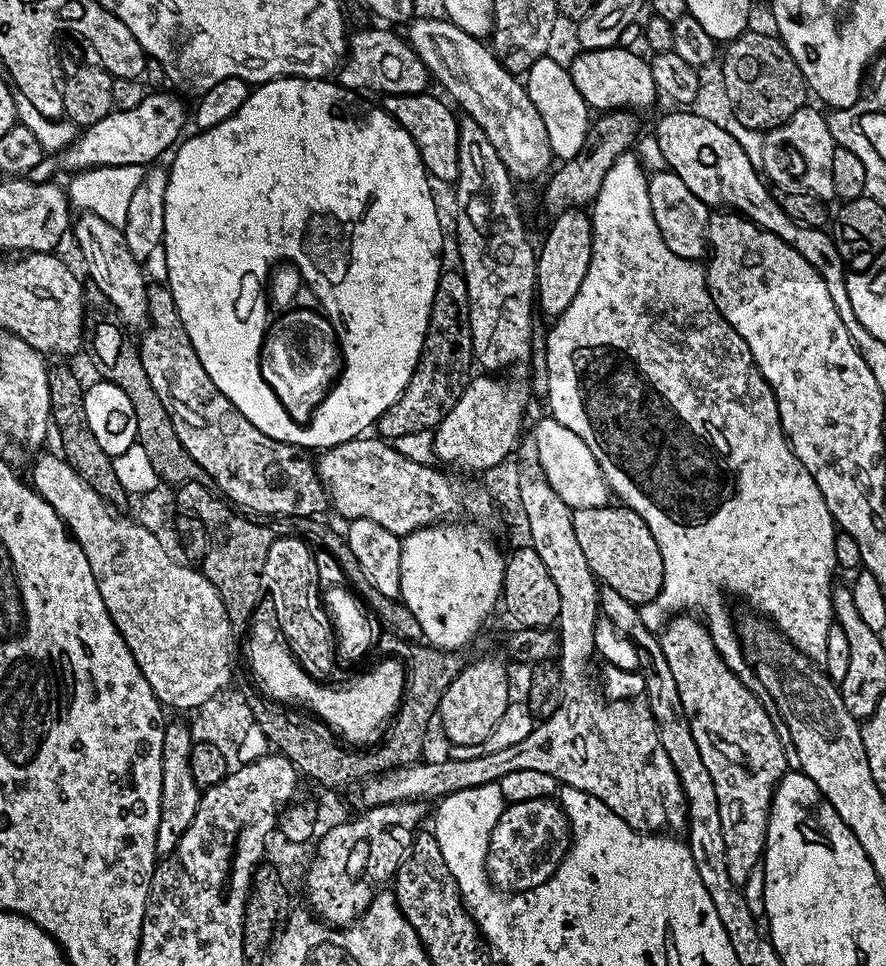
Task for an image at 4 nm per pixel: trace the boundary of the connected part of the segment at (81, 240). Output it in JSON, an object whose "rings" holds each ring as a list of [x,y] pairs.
{"rings":[[[85,212],[77,215],[74,220],[74,232],[76,228],[76,244],[80,247],[80,256],[88,267],[91,283],[102,290],[102,294],[108,299],[109,305],[120,311],[119,319],[129,324],[130,327],[139,329],[148,318],[148,286],[149,281],[144,280],[144,272],[141,261],[130,254],[130,250],[124,241],[123,231],[110,222],[102,222],[94,214]]]}

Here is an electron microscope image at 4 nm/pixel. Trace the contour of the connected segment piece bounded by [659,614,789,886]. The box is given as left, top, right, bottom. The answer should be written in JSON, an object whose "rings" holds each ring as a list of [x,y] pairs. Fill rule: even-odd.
{"rings":[[[677,614],[664,625],[659,638],[662,654],[666,654],[666,662],[674,674],[674,682],[678,682],[678,698],[682,698],[694,742],[698,742],[698,750],[702,753],[702,762],[706,762],[706,770],[710,770],[710,778],[714,778],[714,791],[718,793],[718,814],[722,814],[722,838],[726,841],[726,862],[730,878],[742,886],[747,882],[754,866],[762,863],[772,796],[776,792],[776,783],[789,771],[783,744],[779,741],[776,729],[777,721],[771,711],[768,713],[764,709],[765,701],[755,696],[721,658],[703,619],[692,614]]]}

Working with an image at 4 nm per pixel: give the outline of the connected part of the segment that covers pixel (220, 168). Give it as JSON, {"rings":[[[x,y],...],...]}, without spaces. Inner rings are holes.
{"rings":[[[283,76],[280,80],[268,80],[265,84],[253,87],[249,91],[246,102],[226,122],[213,128],[197,131],[188,141],[175,149],[176,157],[168,168],[168,185],[166,186],[166,226],[164,227],[164,264],[168,267],[166,283],[174,294],[174,306],[178,306],[178,314],[182,318],[182,326],[186,326],[186,334],[190,334],[190,342],[202,358],[202,366],[206,374],[210,374],[210,382],[230,398],[230,402],[249,422],[258,426],[262,434],[274,438],[278,442],[292,444],[295,448],[305,450],[327,450],[342,442],[350,442],[369,431],[381,416],[406,390],[406,382],[410,382],[412,371],[420,361],[420,351],[424,349],[424,339],[428,333],[428,319],[434,302],[434,290],[438,286],[438,278],[442,271],[440,251],[444,248],[444,232],[440,229],[440,212],[436,209],[436,200],[432,197],[433,185],[422,158],[418,154],[418,146],[414,146],[414,138],[402,130],[402,126],[383,107],[367,104],[355,91],[349,91],[328,78],[318,80],[301,80],[299,76]],[[308,283],[314,300],[324,300],[324,308],[332,312],[338,326],[338,347],[344,351],[344,360],[348,363],[348,380],[337,379],[332,391],[328,393],[326,402],[318,409],[324,420],[313,419],[304,428],[296,428],[284,412],[280,412],[280,404],[270,402],[268,388],[261,384],[257,373],[257,350],[264,341],[264,292],[260,288],[302,288]]]}

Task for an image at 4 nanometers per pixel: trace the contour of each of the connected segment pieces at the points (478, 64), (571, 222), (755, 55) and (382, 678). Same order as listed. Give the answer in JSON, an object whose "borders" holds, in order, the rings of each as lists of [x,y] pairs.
{"borders":[[[[416,18],[407,28],[406,39],[428,68],[429,77],[452,95],[451,103],[463,115],[482,126],[513,181],[543,177],[554,164],[546,125],[531,102],[525,85],[500,65],[500,59],[491,47],[483,39],[466,34],[447,18]]],[[[568,208],[565,212],[555,213],[552,225],[548,228],[548,237],[544,245],[538,248],[536,255],[535,303],[545,317],[561,316],[574,302],[574,294],[586,278],[586,270],[592,257],[592,217],[587,211]]],[[[746,30],[723,49],[724,96],[728,99],[731,115],[743,126],[759,130],[771,130],[786,121],[807,102],[808,84],[804,81],[798,62],[786,50],[779,36],[768,32]]],[[[265,595],[254,607],[248,628],[248,660],[253,674],[267,692],[265,695],[273,701],[276,699],[308,708],[347,743],[354,743],[351,745],[370,746],[377,743],[383,735],[383,728],[393,719],[403,700],[407,676],[405,663],[396,658],[386,658],[349,686],[336,689],[324,686],[322,684],[325,683],[309,675],[297,660],[277,618],[277,606],[272,596]]]]}

